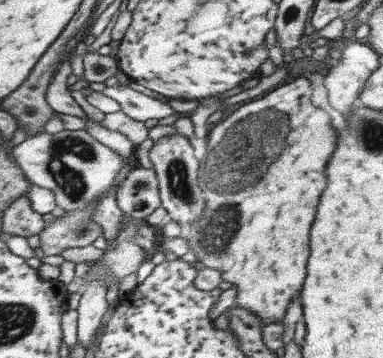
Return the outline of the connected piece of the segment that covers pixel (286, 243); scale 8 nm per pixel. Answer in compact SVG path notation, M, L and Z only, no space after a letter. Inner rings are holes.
M304 77L294 79L290 84L287 83L280 88L268 93L264 98L247 101L246 104L240 106L235 112L223 120L221 123L210 131L208 136L206 158L202 160L199 169L199 185L203 188L203 196L205 197L205 206L199 220L194 221L190 225L190 231L186 233L186 238L190 255L194 259L198 259L204 263L206 268L217 269L221 273L224 286L235 285L237 296L235 303L237 307L249 309L253 315L257 315L261 319L263 326L282 321L287 314L289 303L293 297L297 297L301 293L306 279L306 261L310 257L310 247L308 247L308 231L310 225L314 221L316 215L316 205L318 199L324 191L326 185L326 177L324 177L324 167L328 163L328 158L332 155L336 141L336 127L333 127L333 114L326 113L320 107L311 104L310 97L314 93L314 85L311 81Z

